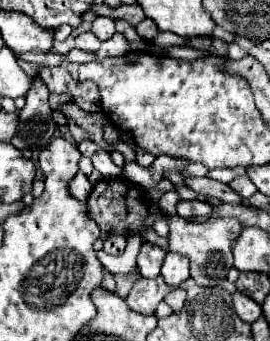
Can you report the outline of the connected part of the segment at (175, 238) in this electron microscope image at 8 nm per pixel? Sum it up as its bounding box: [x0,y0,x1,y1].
[169,215,243,287]

